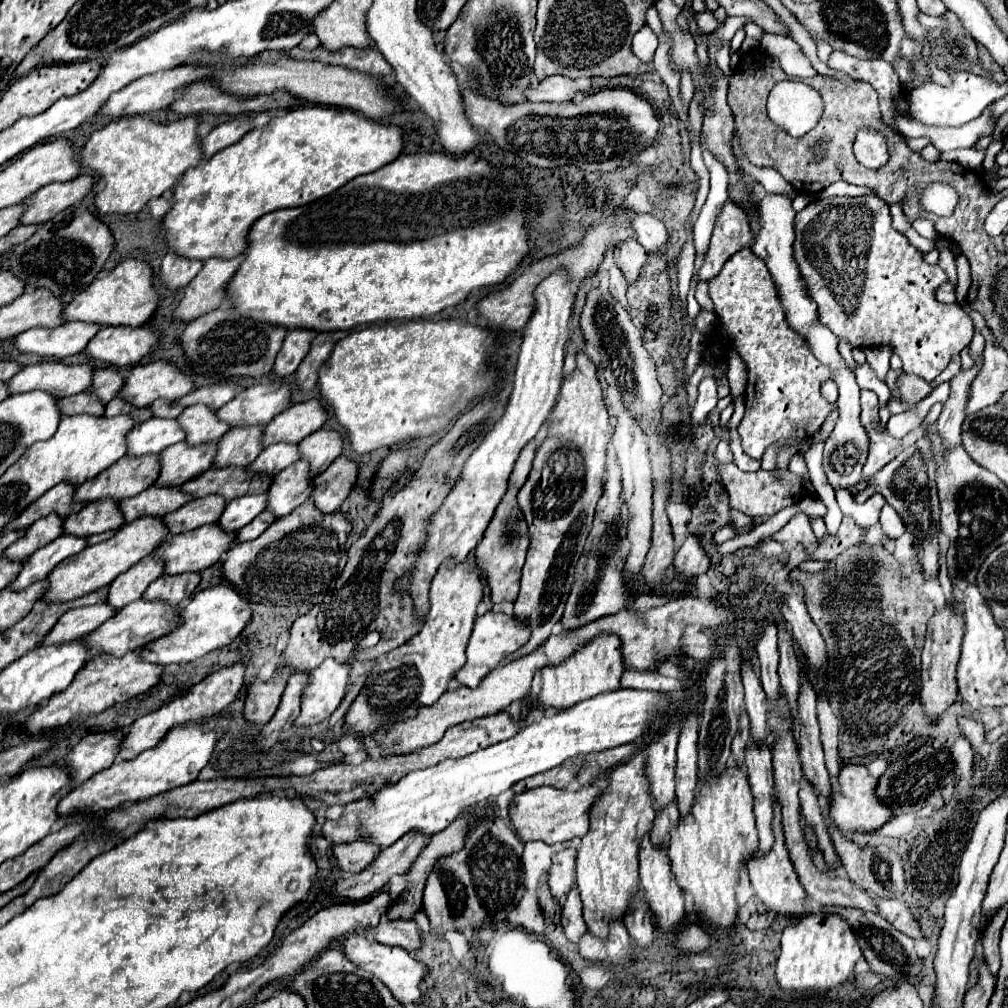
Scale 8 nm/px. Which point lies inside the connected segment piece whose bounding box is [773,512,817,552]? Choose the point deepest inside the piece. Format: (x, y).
(797, 529)

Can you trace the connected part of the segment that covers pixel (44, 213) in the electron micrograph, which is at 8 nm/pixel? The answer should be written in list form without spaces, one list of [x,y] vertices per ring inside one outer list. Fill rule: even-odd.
[[[83,174],[69,182],[53,182],[39,188],[29,200],[29,208],[21,216],[21,224],[43,224],[59,214],[63,208],[69,208],[81,202],[93,188],[93,176]]]

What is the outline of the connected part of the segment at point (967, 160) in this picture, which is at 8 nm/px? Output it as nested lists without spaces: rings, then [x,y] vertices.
[[[969,148],[969,150],[953,150],[953,152],[943,152],[941,154],[943,160],[953,160],[953,162],[959,162],[961,166],[965,168],[981,168],[983,164],[983,158],[985,158],[985,150],[979,150],[979,148]]]

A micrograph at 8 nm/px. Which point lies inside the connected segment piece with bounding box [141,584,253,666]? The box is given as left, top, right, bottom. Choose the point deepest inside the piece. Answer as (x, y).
(214, 618)

